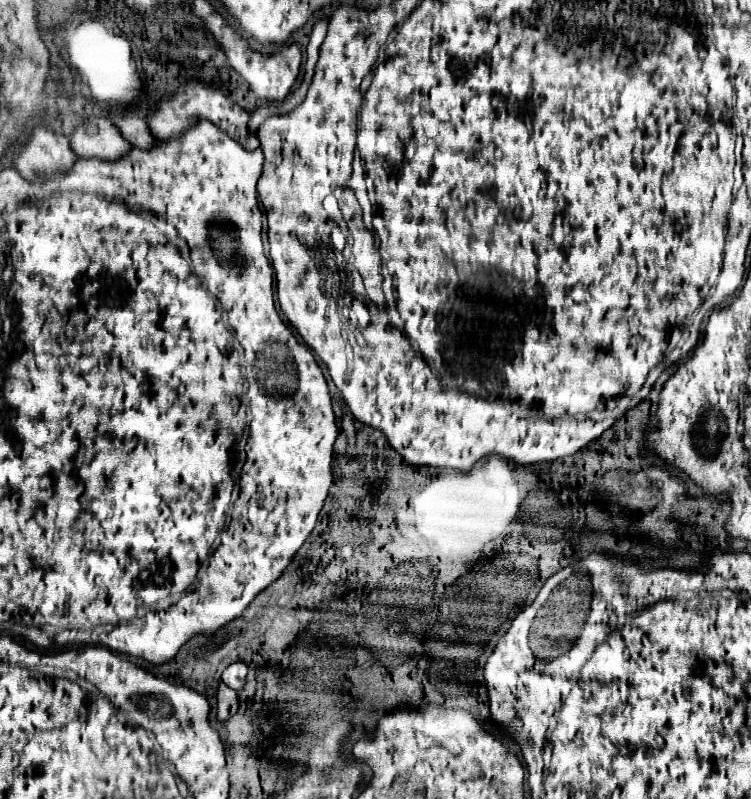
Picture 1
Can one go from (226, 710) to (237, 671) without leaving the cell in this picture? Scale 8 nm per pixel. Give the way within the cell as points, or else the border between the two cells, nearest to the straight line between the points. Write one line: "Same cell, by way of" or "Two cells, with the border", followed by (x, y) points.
Two cells, with the border (221, 681), (224, 682), (228, 687), (230, 687), (230, 689), (233, 689), (234, 691), (238, 692)

